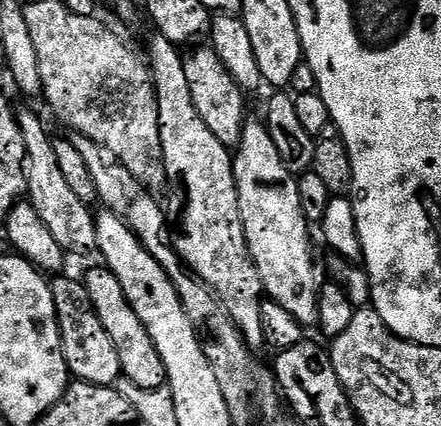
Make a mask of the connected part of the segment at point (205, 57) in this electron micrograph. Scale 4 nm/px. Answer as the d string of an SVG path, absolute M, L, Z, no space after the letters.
M199 45L191 48L196 50L183 54L185 80L182 85L193 96L193 108L197 108L197 116L205 120L209 132L213 132L213 136L217 136L217 140L221 140L221 144L228 148L238 147L243 124L249 118L247 102L243 99L246 98L245 91L237 84L237 80L233 80L233 76L229 76L229 68L221 64L221 56L217 56L217 52L210 45Z

